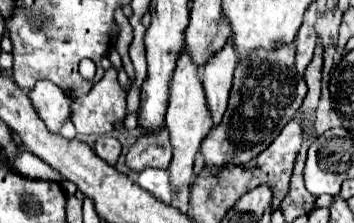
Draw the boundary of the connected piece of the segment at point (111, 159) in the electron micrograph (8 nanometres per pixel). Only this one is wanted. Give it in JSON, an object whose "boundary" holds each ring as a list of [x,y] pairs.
{"boundary":[[[104,135],[104,137],[98,137],[98,141],[94,143],[94,151],[96,155],[100,155],[100,159],[104,159],[108,165],[114,165],[116,159],[120,157],[120,151],[122,151],[122,145],[116,137],[112,135]]]}

